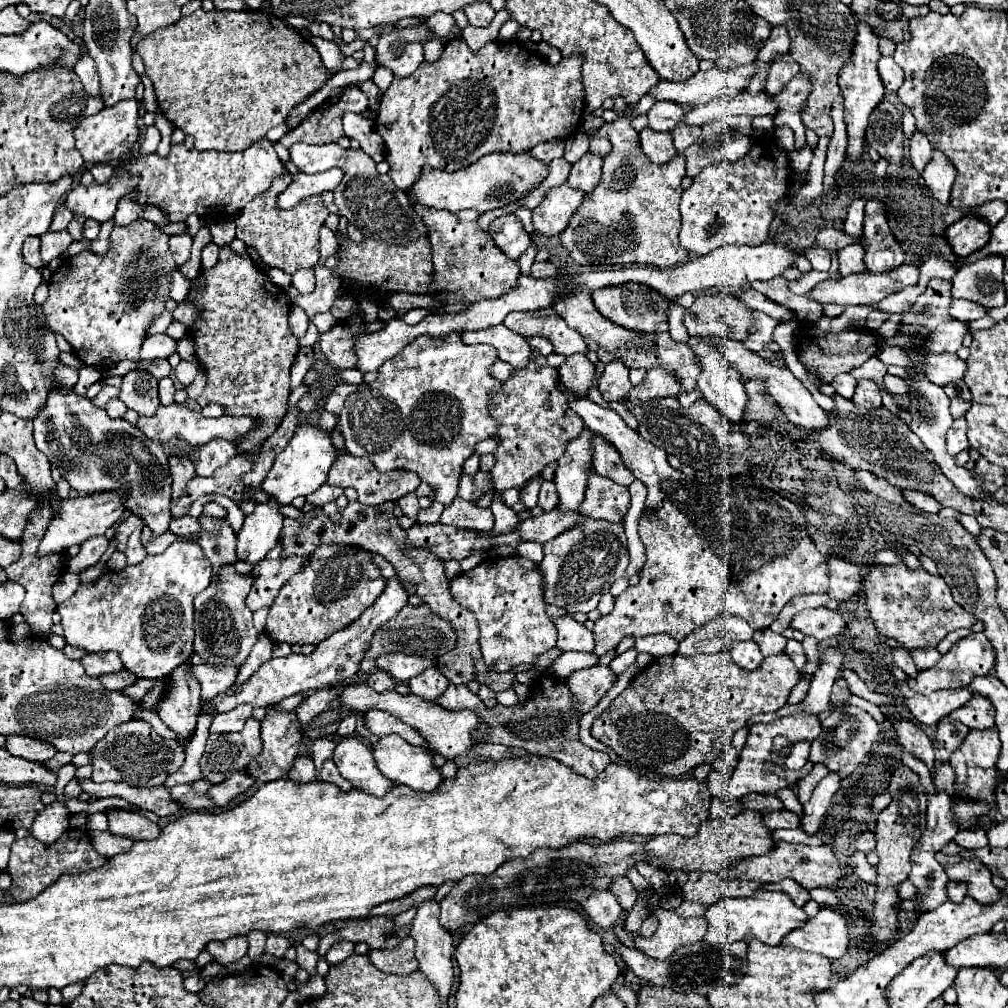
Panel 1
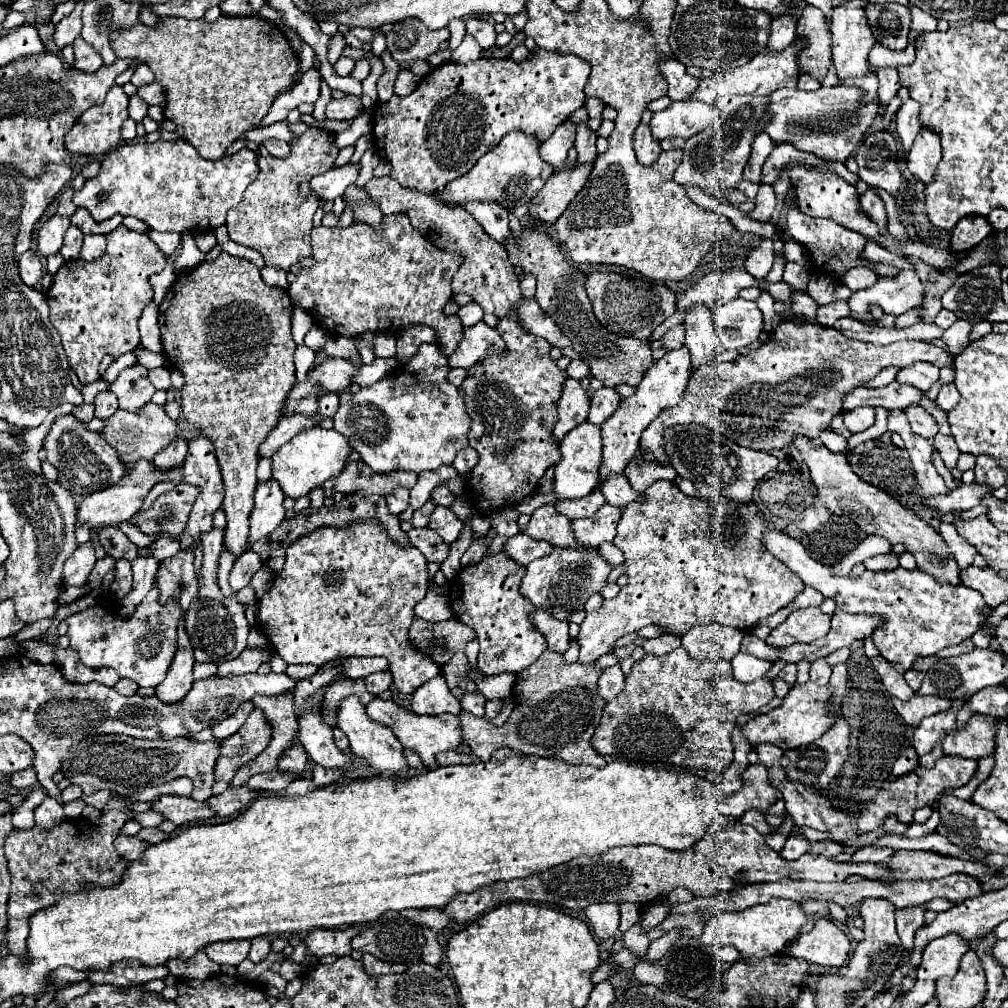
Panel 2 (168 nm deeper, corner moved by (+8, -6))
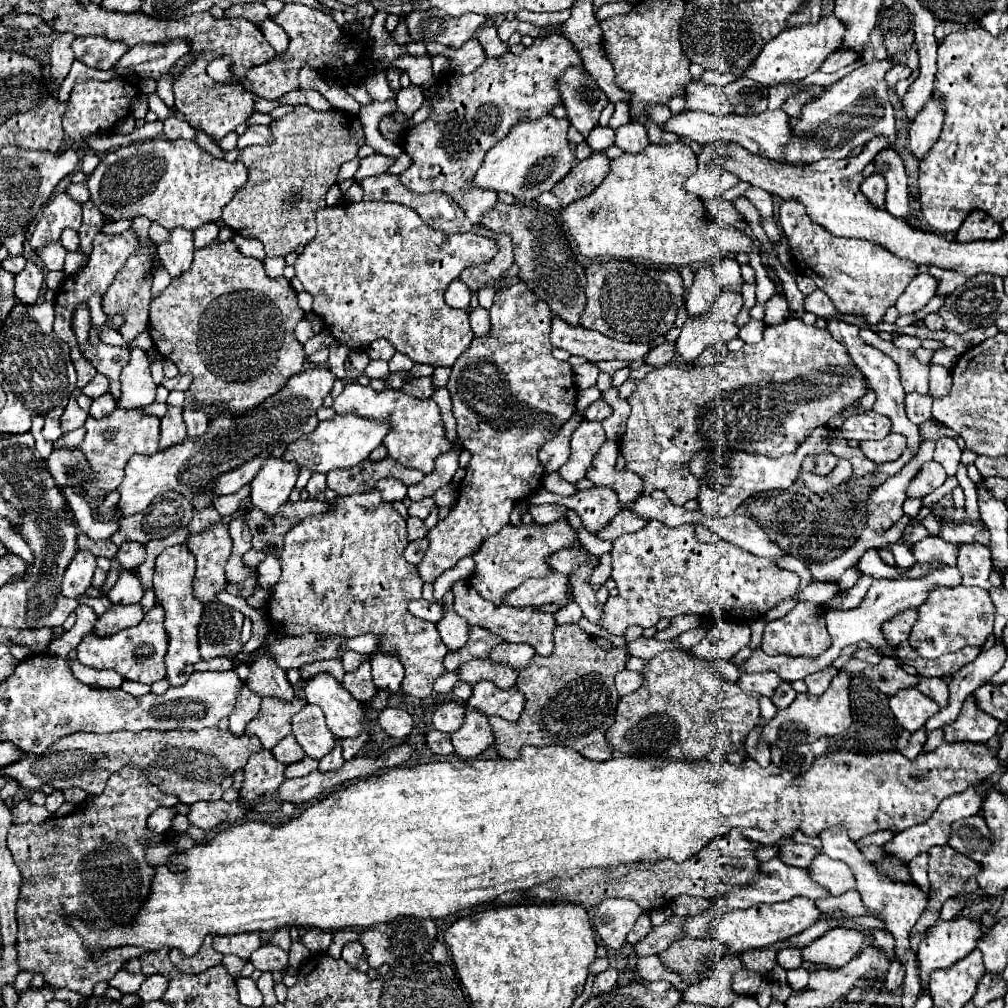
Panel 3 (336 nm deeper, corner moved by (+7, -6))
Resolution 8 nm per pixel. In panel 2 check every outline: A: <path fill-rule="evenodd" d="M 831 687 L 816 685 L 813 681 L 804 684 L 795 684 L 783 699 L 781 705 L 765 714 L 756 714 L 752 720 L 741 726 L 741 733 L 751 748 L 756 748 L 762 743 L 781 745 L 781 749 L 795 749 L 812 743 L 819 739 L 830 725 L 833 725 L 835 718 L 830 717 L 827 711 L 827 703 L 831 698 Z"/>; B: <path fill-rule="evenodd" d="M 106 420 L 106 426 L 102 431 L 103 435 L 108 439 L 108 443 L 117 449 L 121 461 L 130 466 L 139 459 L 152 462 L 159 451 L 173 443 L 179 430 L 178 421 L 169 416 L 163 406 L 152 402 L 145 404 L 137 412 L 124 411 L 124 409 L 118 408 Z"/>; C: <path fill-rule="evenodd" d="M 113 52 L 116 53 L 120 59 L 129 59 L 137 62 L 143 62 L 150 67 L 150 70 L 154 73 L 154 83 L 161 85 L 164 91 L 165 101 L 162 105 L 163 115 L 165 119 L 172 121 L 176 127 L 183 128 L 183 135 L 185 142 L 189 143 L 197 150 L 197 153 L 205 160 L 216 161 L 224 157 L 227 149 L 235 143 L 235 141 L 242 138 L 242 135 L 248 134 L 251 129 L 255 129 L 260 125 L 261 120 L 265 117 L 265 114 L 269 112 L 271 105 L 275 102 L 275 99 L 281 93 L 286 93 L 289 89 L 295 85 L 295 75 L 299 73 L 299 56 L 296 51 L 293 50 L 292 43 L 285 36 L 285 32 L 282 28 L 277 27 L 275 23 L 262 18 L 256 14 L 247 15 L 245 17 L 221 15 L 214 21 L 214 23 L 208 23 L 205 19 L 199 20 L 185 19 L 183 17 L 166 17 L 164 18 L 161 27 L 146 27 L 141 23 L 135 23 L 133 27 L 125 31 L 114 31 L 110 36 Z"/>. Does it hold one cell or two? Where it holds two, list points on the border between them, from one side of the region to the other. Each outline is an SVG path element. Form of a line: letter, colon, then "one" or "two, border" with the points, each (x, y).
A: one
B: one
C: one

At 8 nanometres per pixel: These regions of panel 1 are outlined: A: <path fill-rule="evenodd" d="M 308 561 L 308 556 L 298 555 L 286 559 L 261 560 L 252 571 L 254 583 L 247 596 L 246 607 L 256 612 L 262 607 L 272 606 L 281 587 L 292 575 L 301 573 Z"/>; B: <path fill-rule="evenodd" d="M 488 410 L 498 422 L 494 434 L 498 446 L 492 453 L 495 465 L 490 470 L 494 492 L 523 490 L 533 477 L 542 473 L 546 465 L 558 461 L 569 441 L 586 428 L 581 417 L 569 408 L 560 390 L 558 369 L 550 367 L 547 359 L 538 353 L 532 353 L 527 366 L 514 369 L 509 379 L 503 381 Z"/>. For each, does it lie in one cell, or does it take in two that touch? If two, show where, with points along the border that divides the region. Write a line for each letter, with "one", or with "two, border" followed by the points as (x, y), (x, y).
A: one
B: one

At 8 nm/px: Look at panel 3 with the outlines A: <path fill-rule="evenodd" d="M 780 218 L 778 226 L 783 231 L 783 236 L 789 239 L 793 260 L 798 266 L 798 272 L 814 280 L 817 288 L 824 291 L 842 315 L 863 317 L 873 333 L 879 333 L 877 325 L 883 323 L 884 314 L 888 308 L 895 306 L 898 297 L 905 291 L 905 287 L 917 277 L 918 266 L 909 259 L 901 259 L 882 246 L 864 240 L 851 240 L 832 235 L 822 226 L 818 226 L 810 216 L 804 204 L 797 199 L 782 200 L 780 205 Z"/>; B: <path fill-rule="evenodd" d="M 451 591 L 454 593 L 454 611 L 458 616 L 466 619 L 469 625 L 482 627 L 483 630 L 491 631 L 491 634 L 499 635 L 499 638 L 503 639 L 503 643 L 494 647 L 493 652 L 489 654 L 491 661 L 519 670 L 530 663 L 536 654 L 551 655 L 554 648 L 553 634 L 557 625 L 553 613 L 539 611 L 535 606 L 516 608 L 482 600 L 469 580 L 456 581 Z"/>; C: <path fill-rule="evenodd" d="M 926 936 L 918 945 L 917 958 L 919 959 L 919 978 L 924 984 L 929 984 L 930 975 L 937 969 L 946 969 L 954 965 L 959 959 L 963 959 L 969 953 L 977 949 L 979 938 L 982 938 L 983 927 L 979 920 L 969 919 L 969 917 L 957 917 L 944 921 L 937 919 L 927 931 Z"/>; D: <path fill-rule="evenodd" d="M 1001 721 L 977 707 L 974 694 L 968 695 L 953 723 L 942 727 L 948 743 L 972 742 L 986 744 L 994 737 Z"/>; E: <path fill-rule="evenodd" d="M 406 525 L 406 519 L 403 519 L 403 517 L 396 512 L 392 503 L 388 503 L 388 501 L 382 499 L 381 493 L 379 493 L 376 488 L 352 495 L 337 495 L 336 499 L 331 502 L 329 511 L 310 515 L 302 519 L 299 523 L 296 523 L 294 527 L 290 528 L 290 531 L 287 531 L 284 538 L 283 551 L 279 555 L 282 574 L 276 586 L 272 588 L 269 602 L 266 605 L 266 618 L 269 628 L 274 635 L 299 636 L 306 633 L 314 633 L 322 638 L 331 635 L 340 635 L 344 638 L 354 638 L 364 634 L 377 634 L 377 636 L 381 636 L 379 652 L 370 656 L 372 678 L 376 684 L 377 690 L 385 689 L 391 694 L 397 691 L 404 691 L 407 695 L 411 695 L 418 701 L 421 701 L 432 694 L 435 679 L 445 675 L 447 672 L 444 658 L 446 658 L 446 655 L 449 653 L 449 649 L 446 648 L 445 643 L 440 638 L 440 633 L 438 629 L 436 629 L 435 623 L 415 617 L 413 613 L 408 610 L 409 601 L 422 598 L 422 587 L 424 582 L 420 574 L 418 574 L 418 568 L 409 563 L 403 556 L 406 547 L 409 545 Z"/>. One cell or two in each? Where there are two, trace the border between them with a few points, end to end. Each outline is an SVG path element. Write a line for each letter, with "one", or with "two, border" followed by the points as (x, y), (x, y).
A: one
B: two, border (503, 642), (526, 642), (536, 653)
C: one
D: one
E: two, border (379, 652), (393, 653), (402, 664), (404, 676), (400, 686), (401, 690)

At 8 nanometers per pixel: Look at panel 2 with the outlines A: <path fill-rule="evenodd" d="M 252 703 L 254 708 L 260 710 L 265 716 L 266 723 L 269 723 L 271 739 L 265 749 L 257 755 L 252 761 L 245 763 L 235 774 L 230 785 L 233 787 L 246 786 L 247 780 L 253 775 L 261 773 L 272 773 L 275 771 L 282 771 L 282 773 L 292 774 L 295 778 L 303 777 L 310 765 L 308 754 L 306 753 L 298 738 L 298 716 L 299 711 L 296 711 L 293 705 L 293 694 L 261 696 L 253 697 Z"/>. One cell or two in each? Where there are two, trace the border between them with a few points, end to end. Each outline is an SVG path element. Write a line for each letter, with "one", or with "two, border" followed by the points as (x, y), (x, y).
A: two, border (296, 741), (278, 759), (278, 769)

